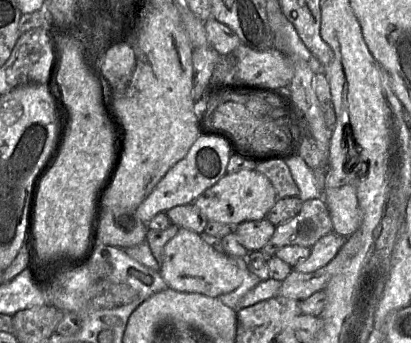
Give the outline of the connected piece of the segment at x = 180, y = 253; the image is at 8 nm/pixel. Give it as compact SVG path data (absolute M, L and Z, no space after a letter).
M179 228L177 234L166 243L159 273L171 289L213 298L234 291L242 282L241 273L231 258L217 252L204 242L199 234L185 228Z

